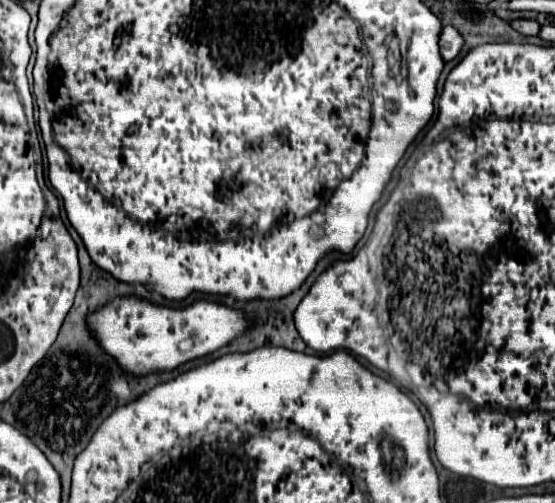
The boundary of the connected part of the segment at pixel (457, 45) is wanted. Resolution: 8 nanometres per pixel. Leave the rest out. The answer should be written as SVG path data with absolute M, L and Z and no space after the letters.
M444 26L438 44L440 44L440 56L448 62L448 60L452 60L452 58L458 56L458 52L462 48L462 36L458 34L456 28Z

